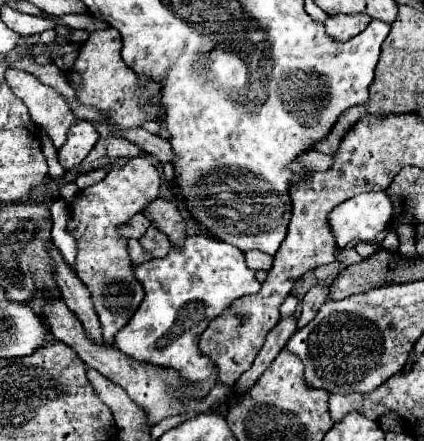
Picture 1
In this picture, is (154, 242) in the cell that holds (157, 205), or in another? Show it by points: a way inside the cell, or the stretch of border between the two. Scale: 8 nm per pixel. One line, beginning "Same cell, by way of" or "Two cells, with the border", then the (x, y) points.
Two cells, with the border (150, 225), (154, 226), (155, 228), (158, 228), (161, 232), (164, 232), (164, 235), (167, 235), (169, 237), (170, 243), (172, 243), (172, 245)

